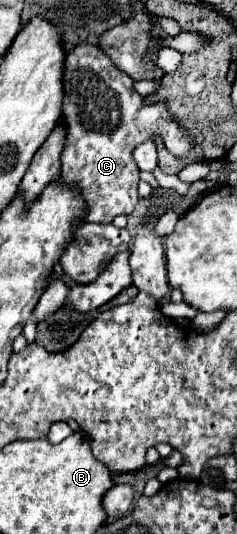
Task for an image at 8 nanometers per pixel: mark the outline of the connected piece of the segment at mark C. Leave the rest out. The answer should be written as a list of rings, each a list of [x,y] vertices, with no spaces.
[[[94,44],[66,50],[62,86],[64,104],[60,122],[66,126],[66,144],[60,182],[78,186],[86,200],[82,222],[108,224],[118,214],[128,216],[138,202],[138,166],[134,166],[132,158],[134,146],[162,136],[174,156],[184,156],[192,150],[190,136],[172,120],[164,104],[146,106],[144,98],[134,90],[134,80],[122,74]]]

